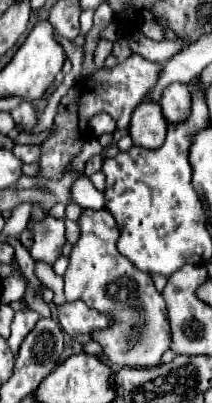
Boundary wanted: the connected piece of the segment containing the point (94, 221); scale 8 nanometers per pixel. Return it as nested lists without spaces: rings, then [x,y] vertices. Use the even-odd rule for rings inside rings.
[[[83,208],[79,220],[81,236],[69,254],[69,268],[63,276],[65,298],[83,300],[89,308],[99,308],[115,316],[115,324],[103,332],[93,332],[93,340],[103,346],[103,358],[115,366],[151,368],[161,364],[161,356],[169,350],[171,328],[167,306],[157,292],[151,274],[135,268],[127,258],[117,252],[119,228],[109,210]]]

